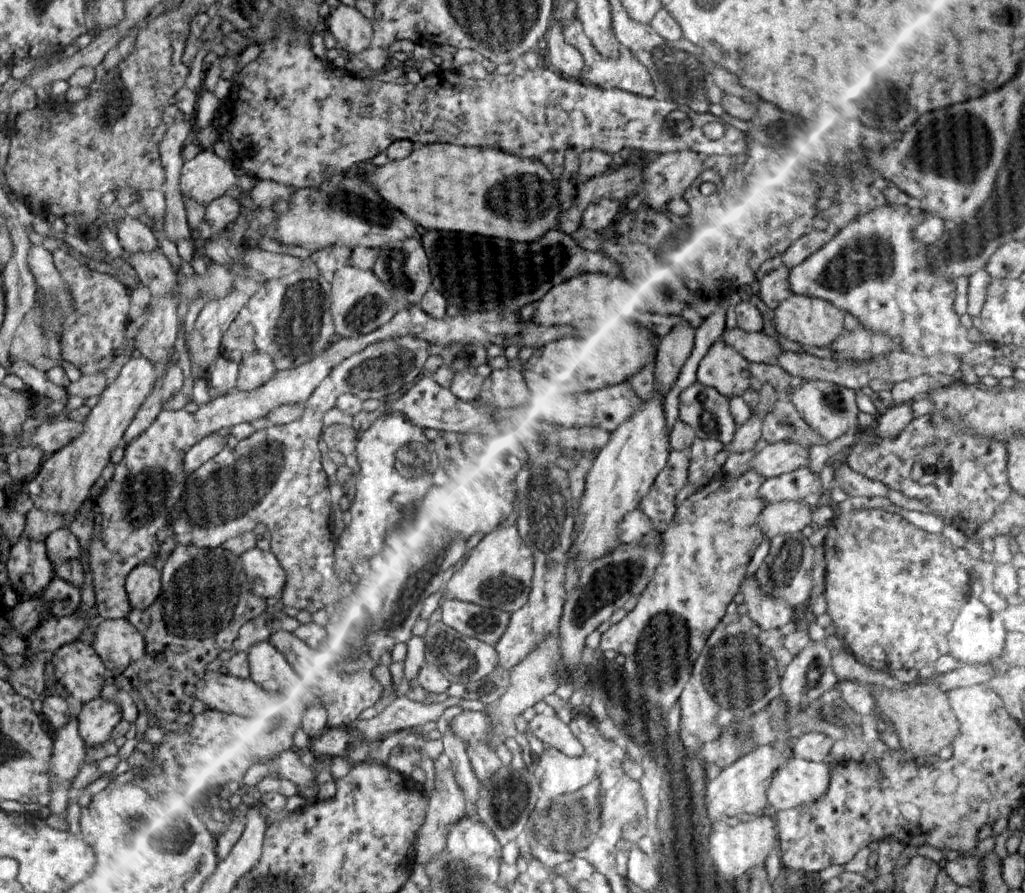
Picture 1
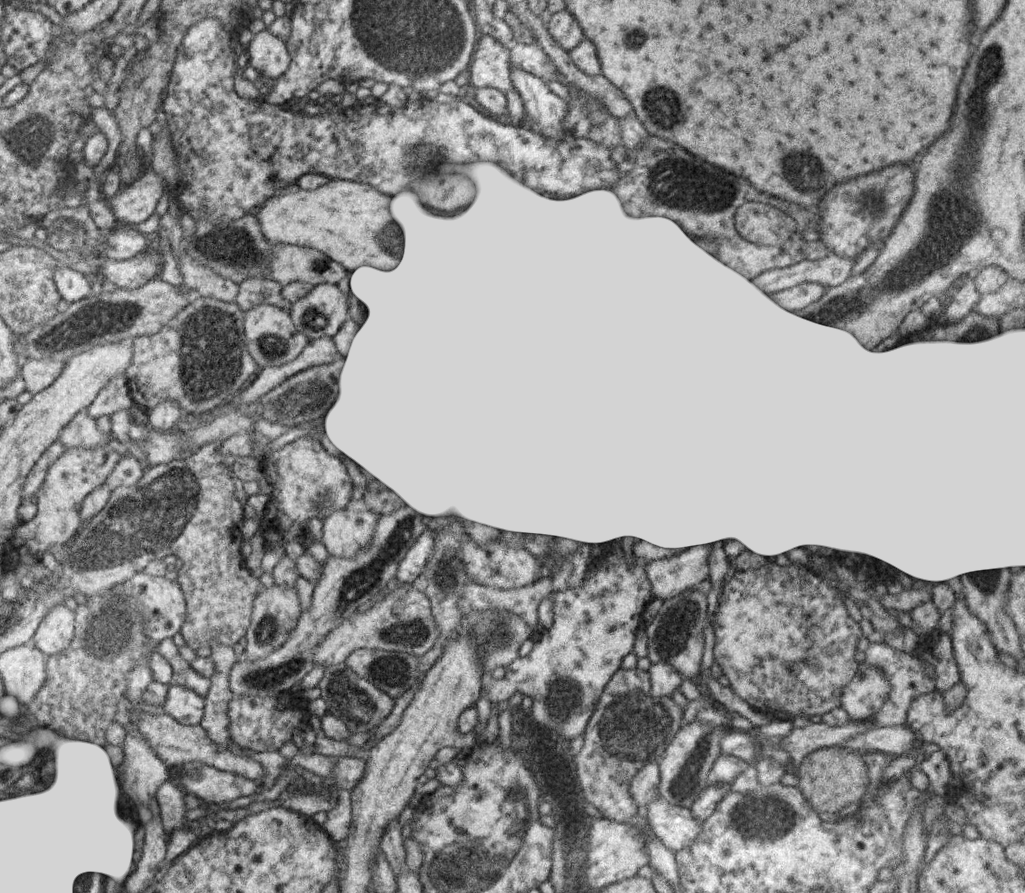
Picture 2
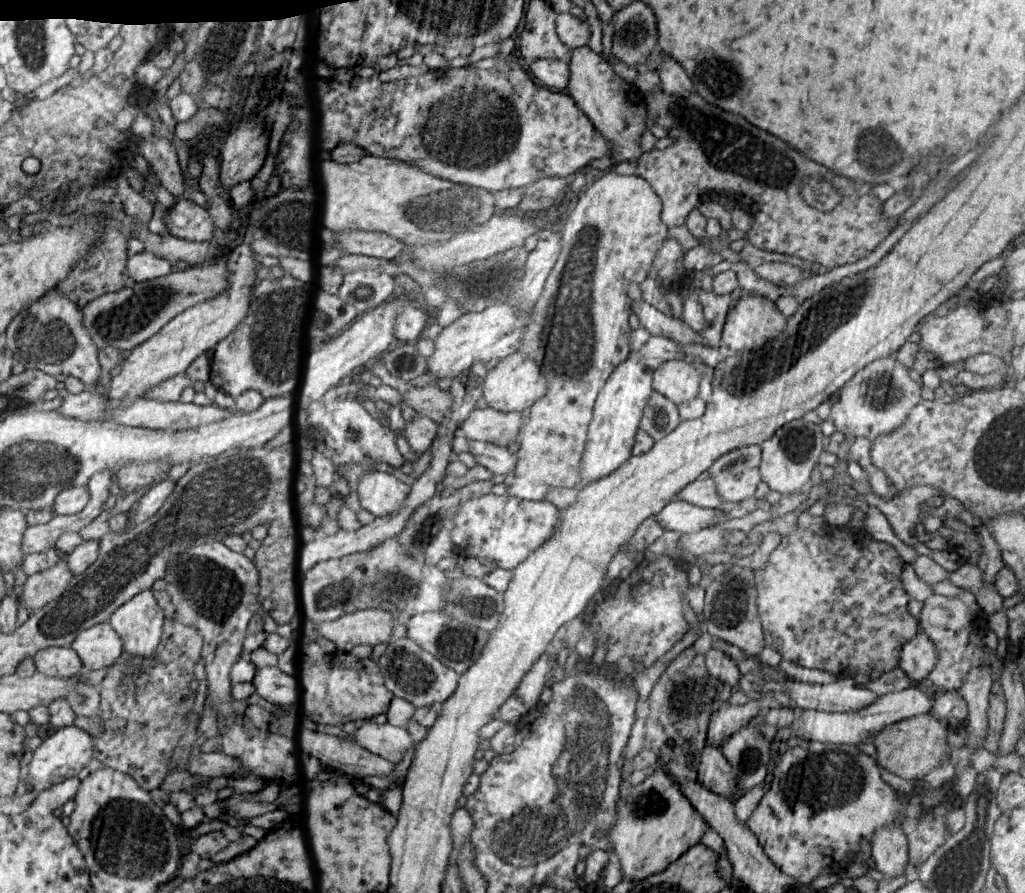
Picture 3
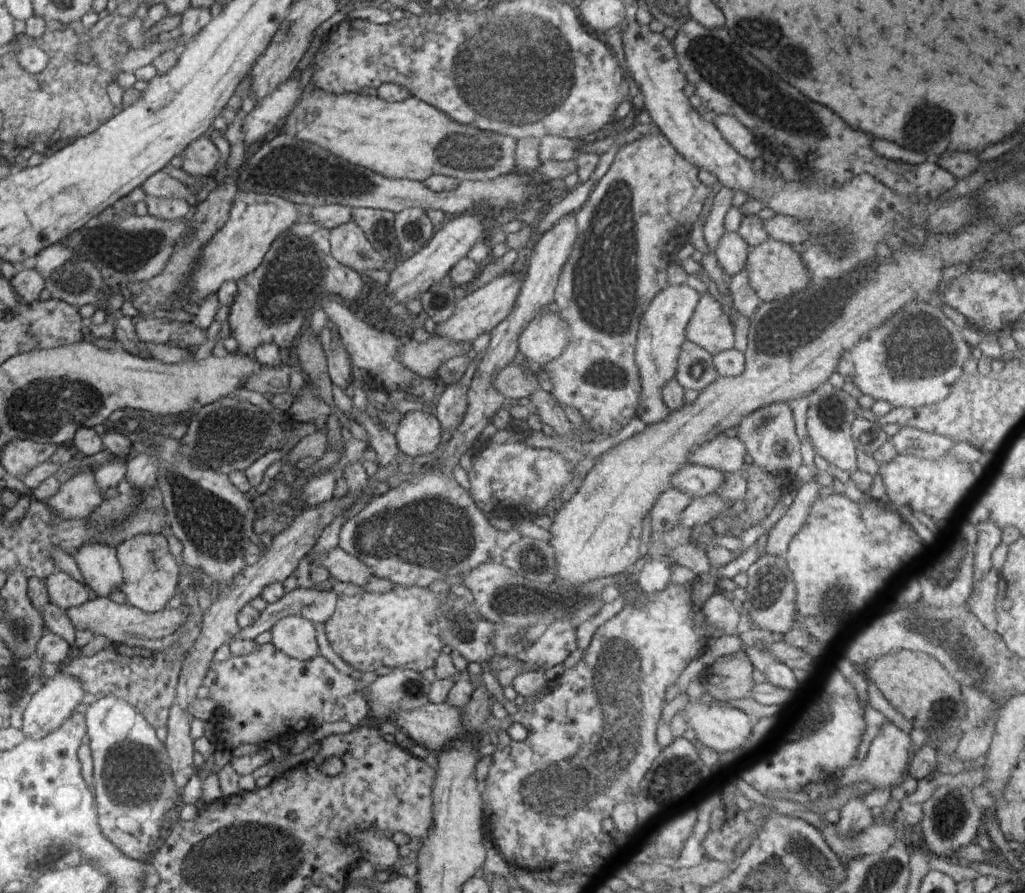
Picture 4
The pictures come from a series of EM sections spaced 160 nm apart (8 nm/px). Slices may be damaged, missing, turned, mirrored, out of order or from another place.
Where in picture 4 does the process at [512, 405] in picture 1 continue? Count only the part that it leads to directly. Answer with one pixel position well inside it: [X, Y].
[424, 359]

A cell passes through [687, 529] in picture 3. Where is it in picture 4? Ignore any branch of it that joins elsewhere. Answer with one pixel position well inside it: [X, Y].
[696, 481]

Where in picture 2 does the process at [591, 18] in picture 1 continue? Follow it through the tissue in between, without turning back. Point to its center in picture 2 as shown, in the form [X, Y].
[546, 114]

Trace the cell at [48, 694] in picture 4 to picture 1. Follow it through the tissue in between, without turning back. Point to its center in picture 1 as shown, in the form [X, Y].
[97, 720]

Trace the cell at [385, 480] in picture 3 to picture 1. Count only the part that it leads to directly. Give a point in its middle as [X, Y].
[471, 498]

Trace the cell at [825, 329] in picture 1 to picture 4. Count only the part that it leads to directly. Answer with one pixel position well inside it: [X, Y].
[776, 272]

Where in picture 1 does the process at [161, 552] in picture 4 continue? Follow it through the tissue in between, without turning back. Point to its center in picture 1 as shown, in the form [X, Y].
[145, 587]

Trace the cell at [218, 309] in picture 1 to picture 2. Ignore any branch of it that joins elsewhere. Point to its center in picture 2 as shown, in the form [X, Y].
[116, 397]

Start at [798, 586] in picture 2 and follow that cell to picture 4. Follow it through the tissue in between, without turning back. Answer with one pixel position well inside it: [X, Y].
[856, 566]

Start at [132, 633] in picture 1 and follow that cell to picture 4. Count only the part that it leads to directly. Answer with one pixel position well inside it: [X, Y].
[100, 566]

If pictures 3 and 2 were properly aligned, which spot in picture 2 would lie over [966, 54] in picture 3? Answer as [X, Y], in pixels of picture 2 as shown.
[910, 96]

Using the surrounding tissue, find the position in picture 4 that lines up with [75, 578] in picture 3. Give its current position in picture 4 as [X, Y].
[88, 511]

